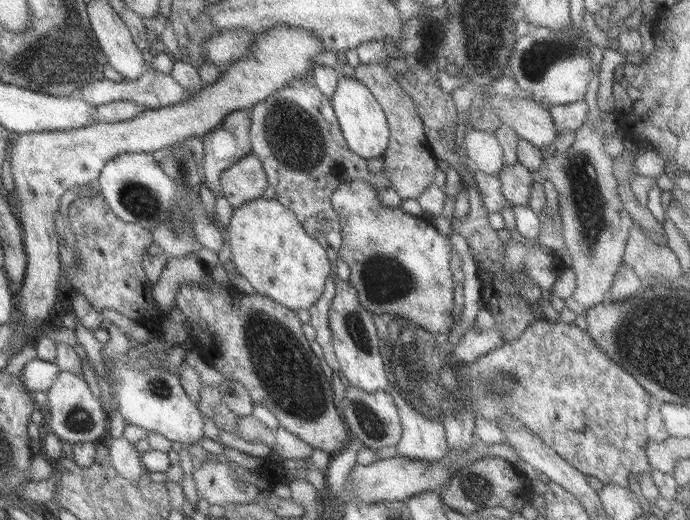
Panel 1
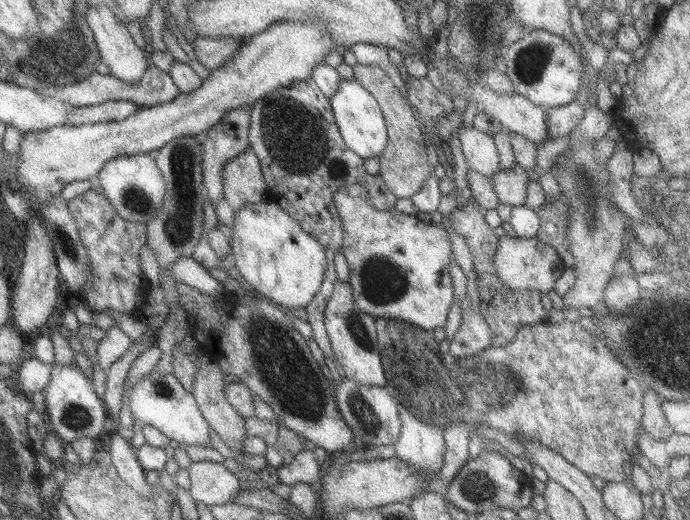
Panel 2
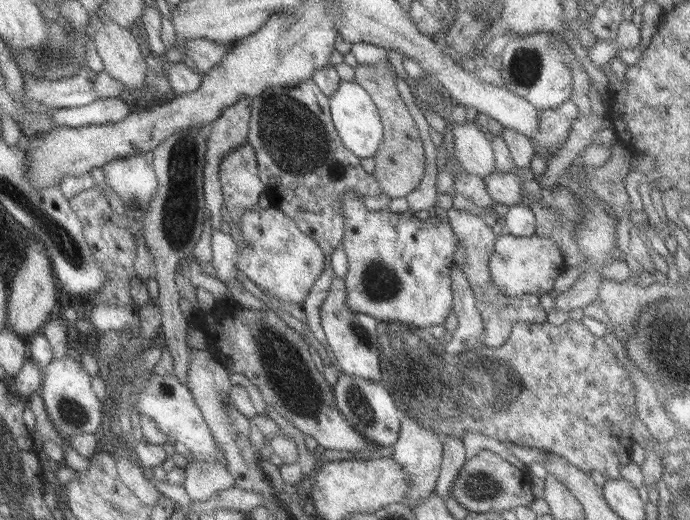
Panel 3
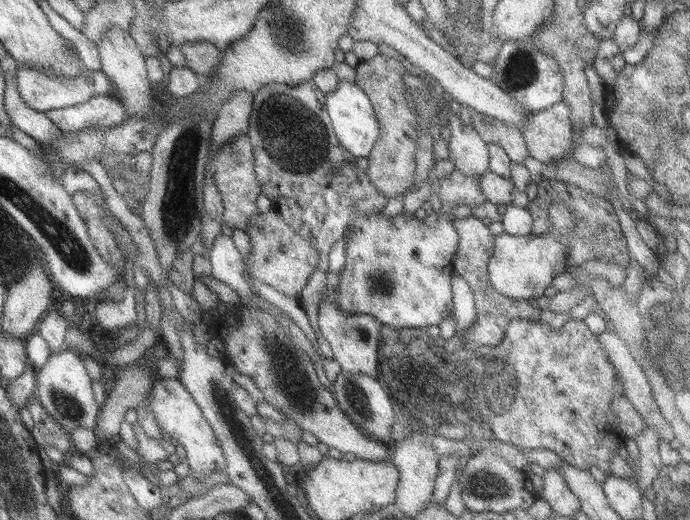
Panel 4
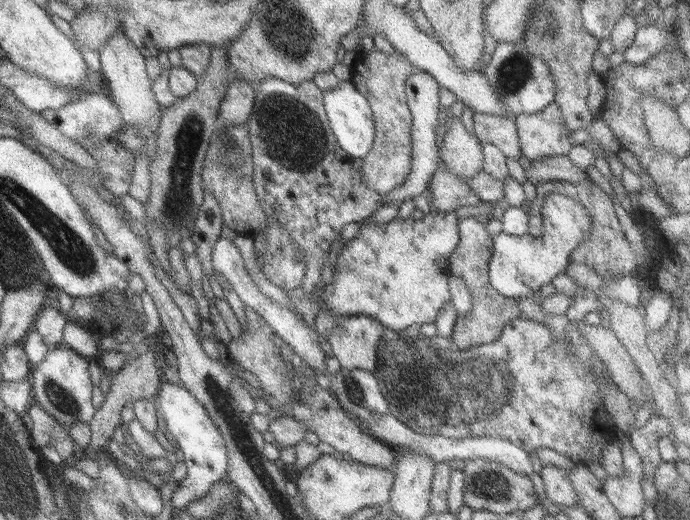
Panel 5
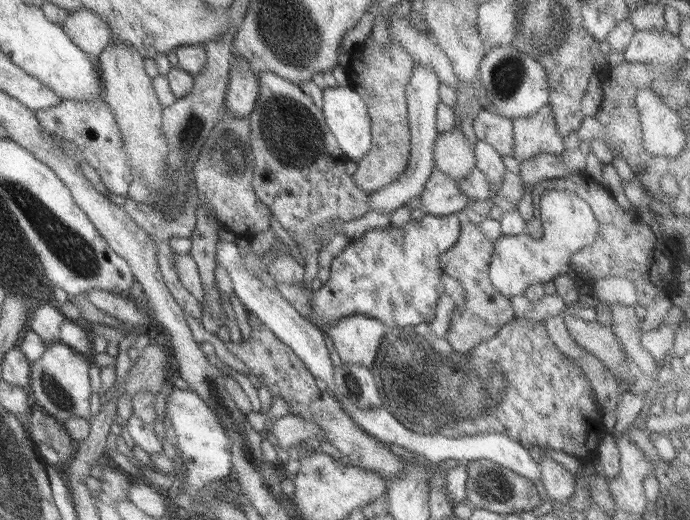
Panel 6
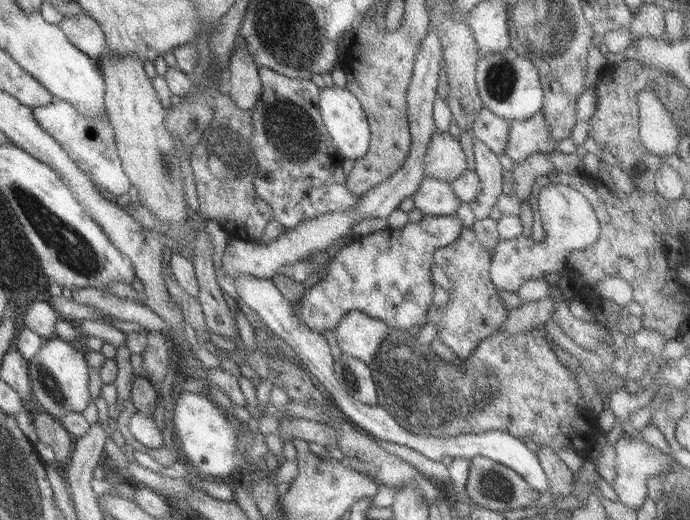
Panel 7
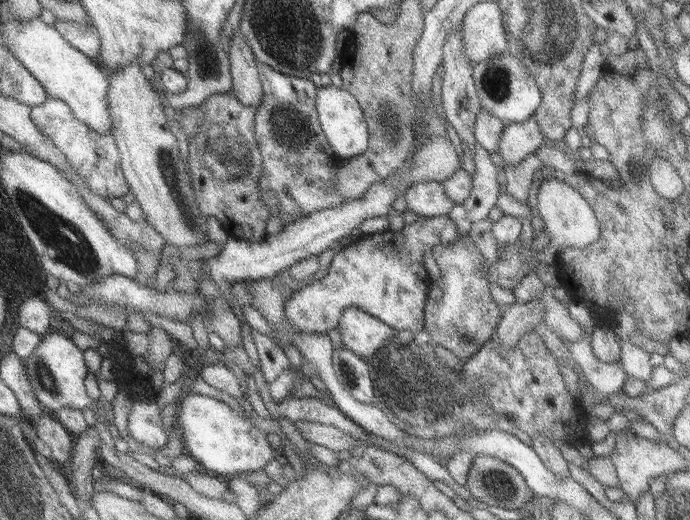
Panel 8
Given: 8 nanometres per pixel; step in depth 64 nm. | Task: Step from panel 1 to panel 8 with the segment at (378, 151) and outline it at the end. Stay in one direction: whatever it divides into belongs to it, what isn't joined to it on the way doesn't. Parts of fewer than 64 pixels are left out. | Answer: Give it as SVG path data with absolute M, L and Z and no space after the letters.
M321 87L316 90L314 105L328 148L338 161L349 160L366 150L369 134L364 116L357 102L345 90Z

